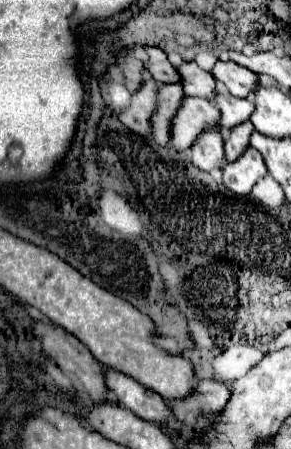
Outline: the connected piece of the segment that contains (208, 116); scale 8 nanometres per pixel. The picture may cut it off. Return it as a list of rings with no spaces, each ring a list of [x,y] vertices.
[[[186,97],[172,121],[170,145],[178,151],[188,151],[194,145],[194,139],[198,139],[198,135],[202,135],[202,131],[208,131],[210,127],[222,131],[218,107],[200,97]]]

